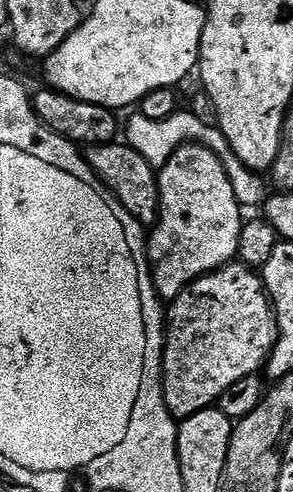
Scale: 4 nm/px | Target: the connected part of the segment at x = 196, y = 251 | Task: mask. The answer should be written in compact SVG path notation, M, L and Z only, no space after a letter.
M190 144L181 146L171 156L171 160L167 160L165 166L160 167L157 175L157 187L159 188L159 200L161 208L157 216L157 223L151 227L151 233L147 238L147 257L153 275L153 286L157 289L157 296L162 300L172 300L182 294L196 278L202 278L204 274L210 274L213 270L219 269L221 266L228 266L238 257L237 249L239 248L240 232L243 225L243 208L237 202L237 187L234 179L231 177L231 170L221 163L221 158L213 150L208 150L210 147L205 144Z

